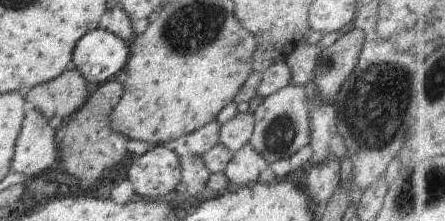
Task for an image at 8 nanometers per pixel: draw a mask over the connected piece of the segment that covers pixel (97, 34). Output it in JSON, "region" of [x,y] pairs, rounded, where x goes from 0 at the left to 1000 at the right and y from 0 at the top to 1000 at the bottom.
{"region":[[[211,131],[173,186],[164,222],[162,303],[187,339],[196,376],[218,385],[270,353],[290,258],[290,199],[231,131]]]}

